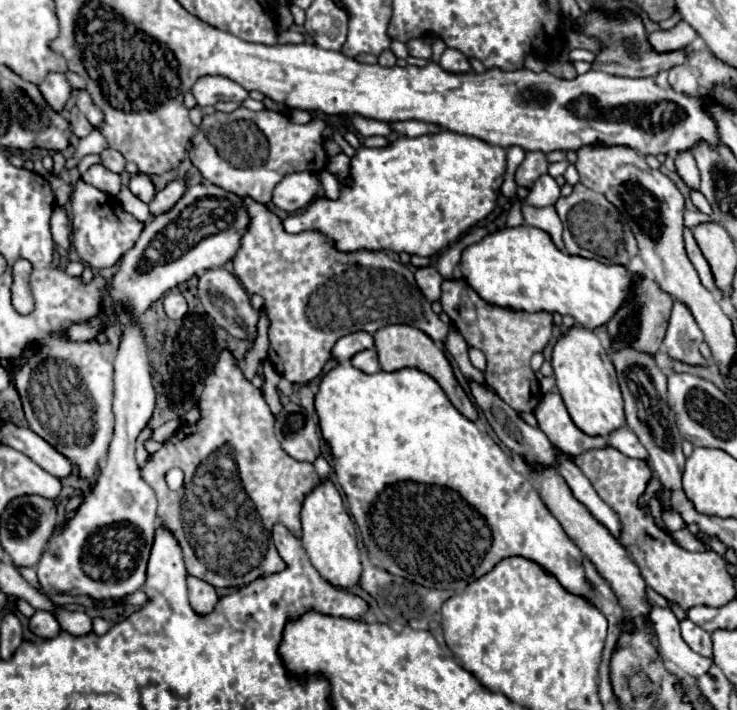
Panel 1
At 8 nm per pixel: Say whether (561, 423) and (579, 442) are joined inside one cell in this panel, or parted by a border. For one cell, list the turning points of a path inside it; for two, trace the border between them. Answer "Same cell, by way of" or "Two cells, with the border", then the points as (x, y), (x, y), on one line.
Same cell, by way of (565, 438)

